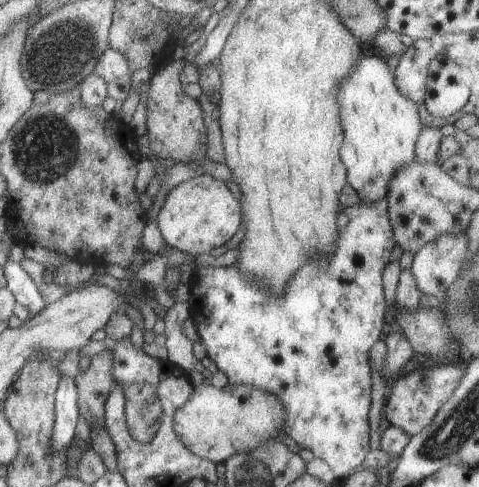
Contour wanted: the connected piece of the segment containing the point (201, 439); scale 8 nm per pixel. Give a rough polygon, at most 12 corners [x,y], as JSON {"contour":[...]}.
{"contour":[[193,385],[173,430],[218,465],[279,440],[282,404],[243,385]]}

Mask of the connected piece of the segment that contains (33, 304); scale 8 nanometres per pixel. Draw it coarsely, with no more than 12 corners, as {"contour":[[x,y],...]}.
{"contour":[[7,261],[7,290],[31,314],[47,306],[20,264]]}

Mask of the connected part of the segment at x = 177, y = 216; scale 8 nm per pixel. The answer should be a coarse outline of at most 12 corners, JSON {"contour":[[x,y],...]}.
{"contour":[[197,175],[158,214],[172,250],[197,257],[226,245],[242,204]]}

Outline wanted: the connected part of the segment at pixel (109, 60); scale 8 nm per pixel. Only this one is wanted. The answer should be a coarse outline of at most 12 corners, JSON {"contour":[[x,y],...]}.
{"contour":[[108,48],[93,75],[107,85],[107,96],[124,103],[132,73],[124,56]]}

